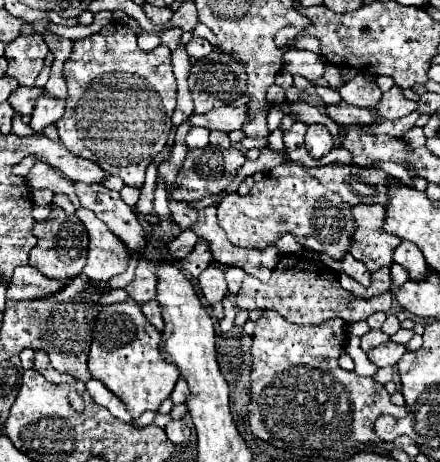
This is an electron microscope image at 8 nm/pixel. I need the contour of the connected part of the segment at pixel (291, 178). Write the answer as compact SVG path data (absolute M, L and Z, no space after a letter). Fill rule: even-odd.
M302 168L295 175L271 176L270 173L251 186L247 196L237 192L227 194L217 206L217 216L227 238L235 246L267 248L277 238L293 234L293 238L315 252L327 252L331 258L343 258L349 248L349 238L355 230L349 204L345 204L335 192L323 188L313 176Z

